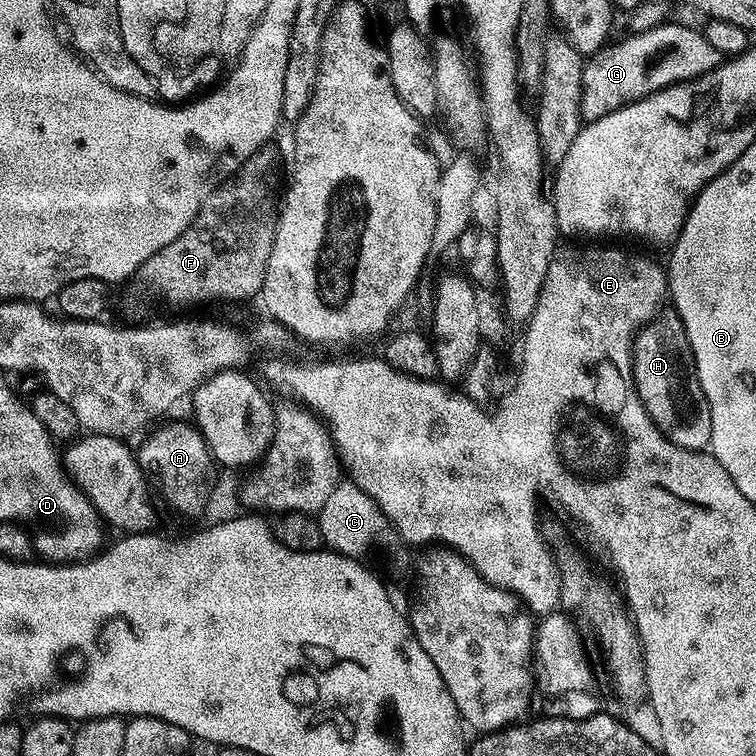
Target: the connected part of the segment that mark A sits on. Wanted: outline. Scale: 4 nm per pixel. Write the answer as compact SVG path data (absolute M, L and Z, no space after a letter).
M164 424L153 427L138 447L141 468L153 481L160 483L164 496L186 516L196 516L208 504L216 484L218 465L200 429L188 424Z

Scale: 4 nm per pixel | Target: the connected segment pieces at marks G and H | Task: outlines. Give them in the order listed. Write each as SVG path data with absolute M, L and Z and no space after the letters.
M665 22L645 32L632 32L625 40L612 43L605 43L587 57L581 78L581 121L602 118L651 92L683 80L693 80L722 63L720 52L706 42L703 31L688 24Z
M661 307L635 333L630 349L630 379L636 383L638 398L660 433L692 452L707 449L712 442L710 406L706 402L706 394L702 394L702 382L698 382L694 354L690 350L690 338L686 338L686 326L682 326L682 318L675 308Z

